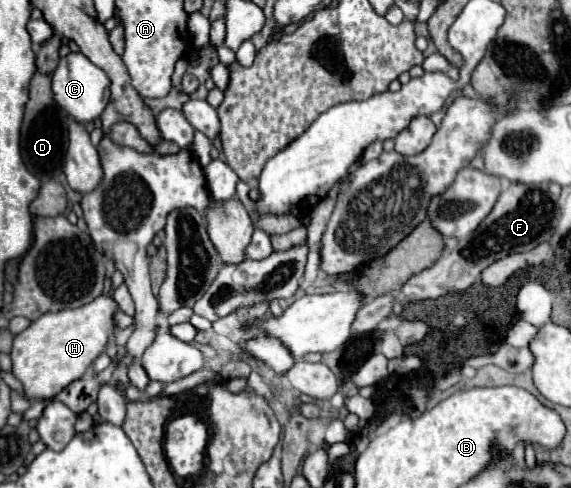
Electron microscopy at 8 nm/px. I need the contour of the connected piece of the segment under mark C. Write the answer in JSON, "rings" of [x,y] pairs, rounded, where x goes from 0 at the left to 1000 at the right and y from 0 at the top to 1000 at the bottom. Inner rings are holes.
{"rings":[[[123,109],[116,117],[105,121],[95,158],[91,158],[91,186],[95,186],[95,207],[137,252],[154,252],[165,248],[179,236],[189,203],[186,203],[186,182],[193,174],[193,162],[186,158],[186,150],[168,137],[158,121],[151,121],[151,113],[144,109]]]}

